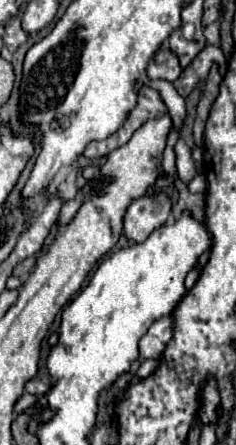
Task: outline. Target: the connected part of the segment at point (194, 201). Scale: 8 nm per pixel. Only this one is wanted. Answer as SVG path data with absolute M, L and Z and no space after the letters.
M176 181L176 187L178 187L178 191L180 191L180 197L178 197L178 201L172 209L174 218L178 219L178 217L182 215L182 211L190 211L196 221L204 221L206 195L202 195L202 193L192 195L192 193L186 189L186 183L184 183L184 181Z

